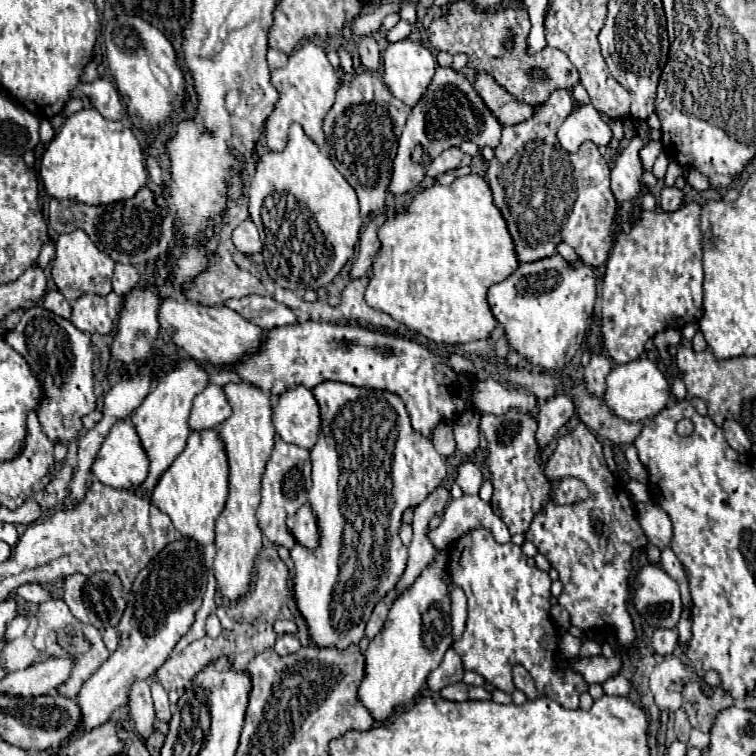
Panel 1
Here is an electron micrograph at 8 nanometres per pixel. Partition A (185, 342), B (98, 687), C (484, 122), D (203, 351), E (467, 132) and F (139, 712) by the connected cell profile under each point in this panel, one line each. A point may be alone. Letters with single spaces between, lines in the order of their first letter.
A D
B
C E
F

